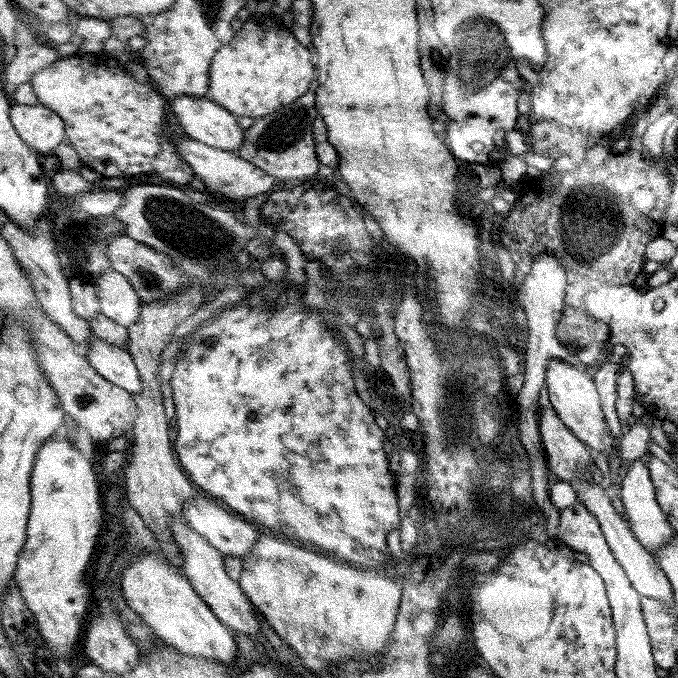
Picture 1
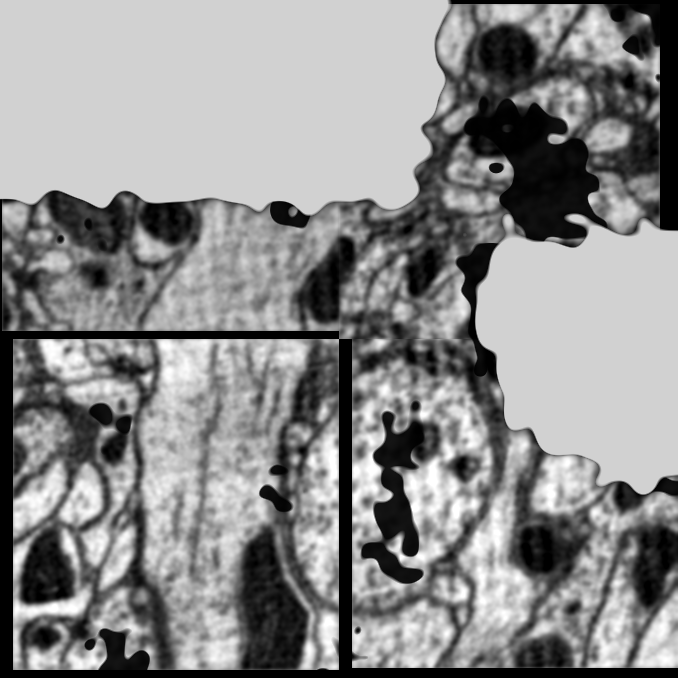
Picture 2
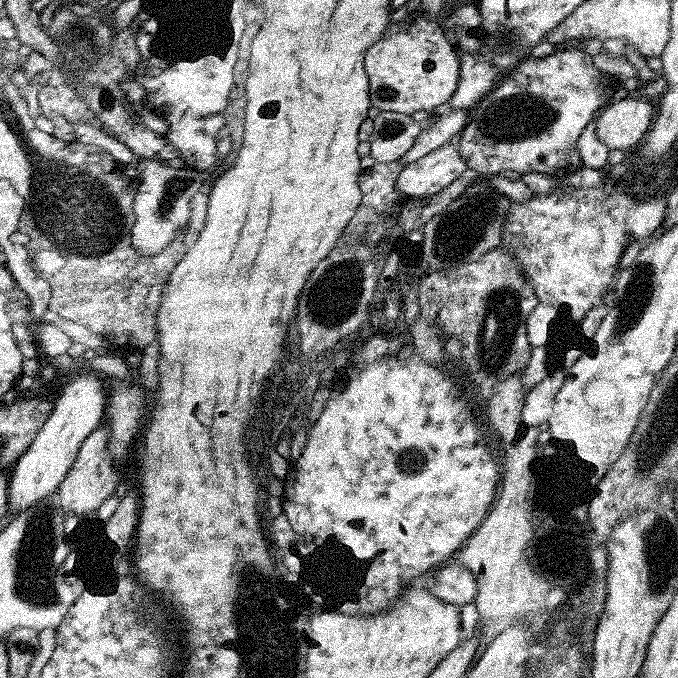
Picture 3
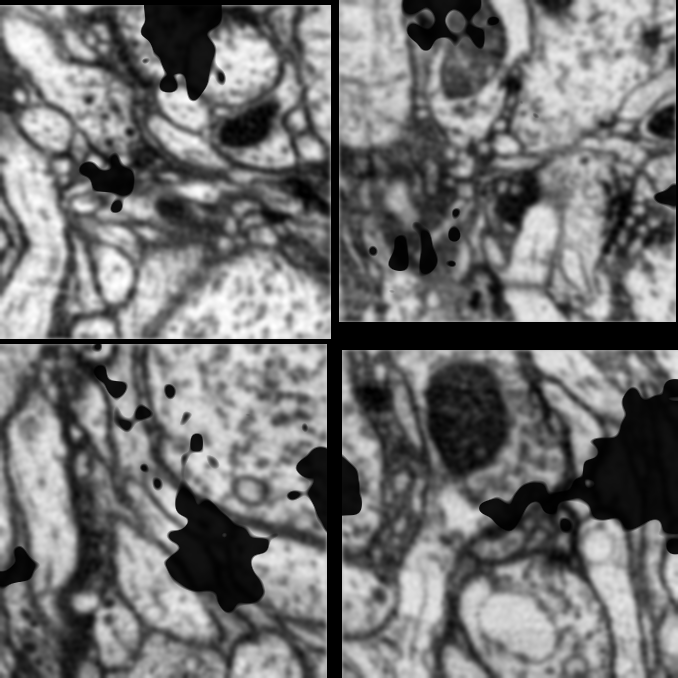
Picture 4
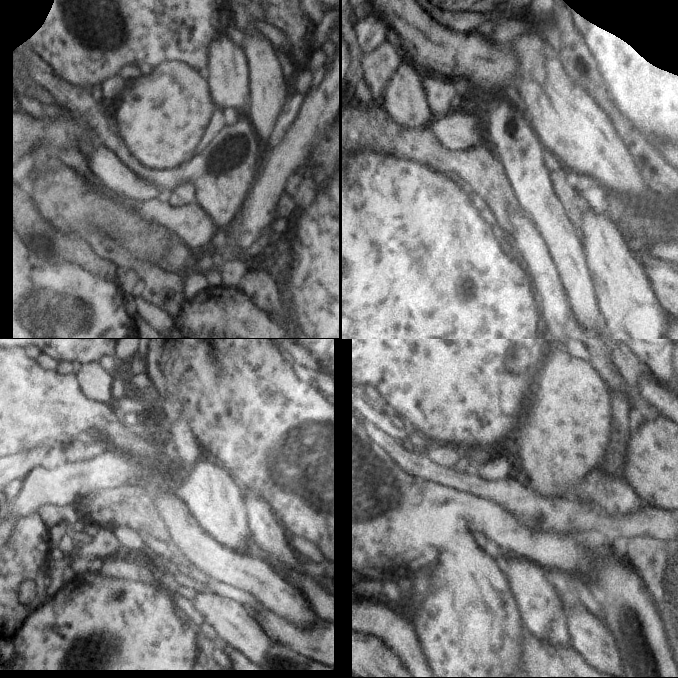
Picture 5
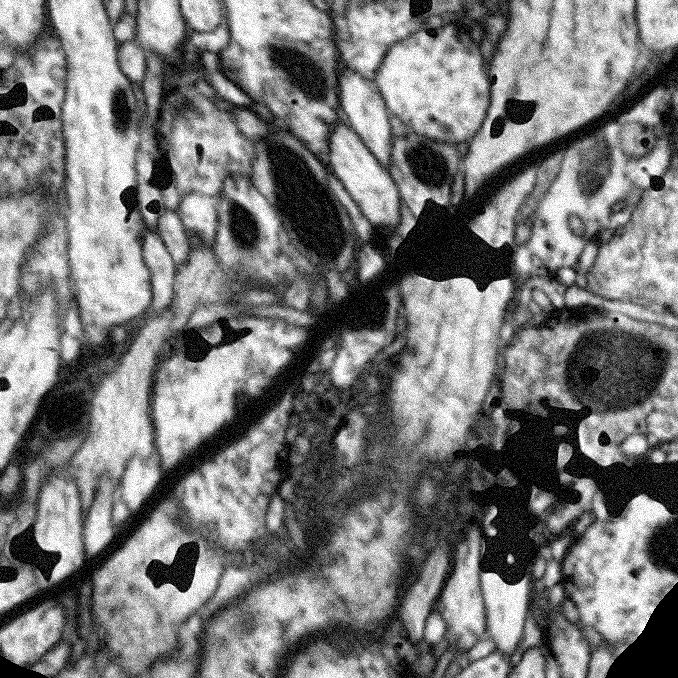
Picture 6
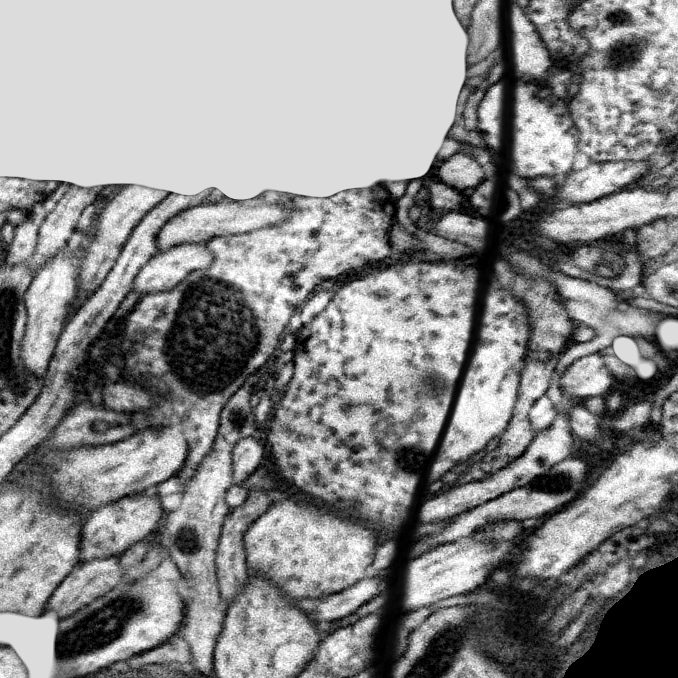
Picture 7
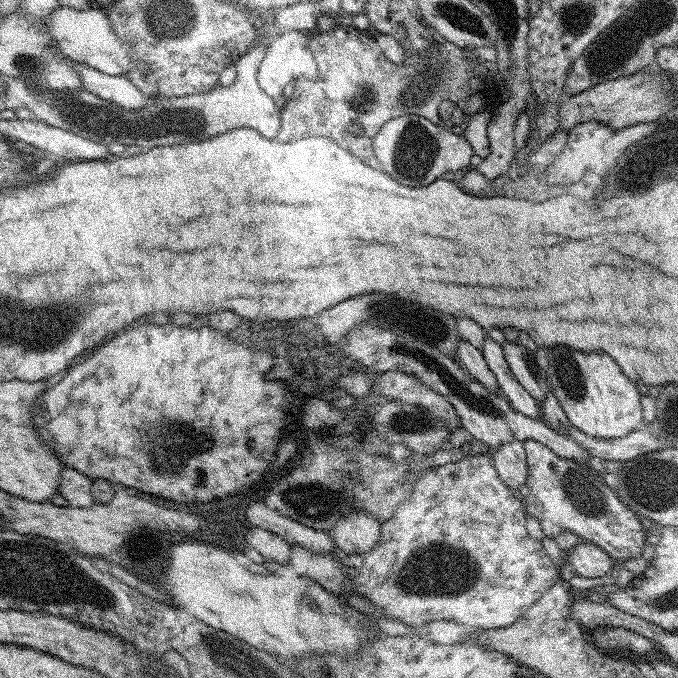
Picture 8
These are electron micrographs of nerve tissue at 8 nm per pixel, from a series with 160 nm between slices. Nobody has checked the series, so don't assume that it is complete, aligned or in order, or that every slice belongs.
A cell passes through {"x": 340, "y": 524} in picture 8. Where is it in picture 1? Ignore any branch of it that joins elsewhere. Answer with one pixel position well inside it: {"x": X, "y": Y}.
{"x": 117, "y": 300}

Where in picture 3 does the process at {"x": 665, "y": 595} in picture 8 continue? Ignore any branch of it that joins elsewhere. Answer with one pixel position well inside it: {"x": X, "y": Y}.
{"x": 634, "y": 4}

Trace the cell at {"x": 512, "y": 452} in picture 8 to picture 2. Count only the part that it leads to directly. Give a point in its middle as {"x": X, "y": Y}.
{"x": 462, "y": 200}

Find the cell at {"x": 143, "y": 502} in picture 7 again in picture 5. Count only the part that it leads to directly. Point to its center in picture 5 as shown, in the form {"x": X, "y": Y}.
{"x": 542, "y": 612}

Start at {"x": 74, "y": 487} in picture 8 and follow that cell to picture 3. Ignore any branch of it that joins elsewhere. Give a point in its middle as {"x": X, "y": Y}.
{"x": 454, "y": 584}

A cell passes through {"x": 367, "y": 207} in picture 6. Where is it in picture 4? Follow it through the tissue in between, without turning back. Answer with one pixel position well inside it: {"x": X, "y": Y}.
{"x": 184, "y": 146}

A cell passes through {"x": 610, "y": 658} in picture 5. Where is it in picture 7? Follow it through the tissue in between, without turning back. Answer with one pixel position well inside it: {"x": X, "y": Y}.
{"x": 90, "y": 580}

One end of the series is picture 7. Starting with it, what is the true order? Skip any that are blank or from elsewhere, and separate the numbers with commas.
7, 5, 4, 1, 6, 3, 2, 8

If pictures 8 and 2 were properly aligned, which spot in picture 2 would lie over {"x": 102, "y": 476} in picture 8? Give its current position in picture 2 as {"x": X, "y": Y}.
{"x": 437, "y": 578}

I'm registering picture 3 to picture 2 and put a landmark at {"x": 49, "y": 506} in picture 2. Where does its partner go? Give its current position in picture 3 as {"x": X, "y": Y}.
{"x": 41, "y": 499}

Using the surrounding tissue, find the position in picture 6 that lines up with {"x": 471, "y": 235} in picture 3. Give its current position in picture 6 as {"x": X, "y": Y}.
{"x": 305, "y": 225}

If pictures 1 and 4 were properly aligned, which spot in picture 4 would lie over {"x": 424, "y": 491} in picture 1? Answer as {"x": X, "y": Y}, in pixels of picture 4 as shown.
{"x": 423, "y": 497}

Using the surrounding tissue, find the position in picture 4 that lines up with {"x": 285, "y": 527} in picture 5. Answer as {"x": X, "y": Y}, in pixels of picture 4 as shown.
{"x": 546, "y": 408}

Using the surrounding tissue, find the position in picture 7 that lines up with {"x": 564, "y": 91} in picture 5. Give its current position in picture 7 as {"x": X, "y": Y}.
{"x": 587, "y": 538}

